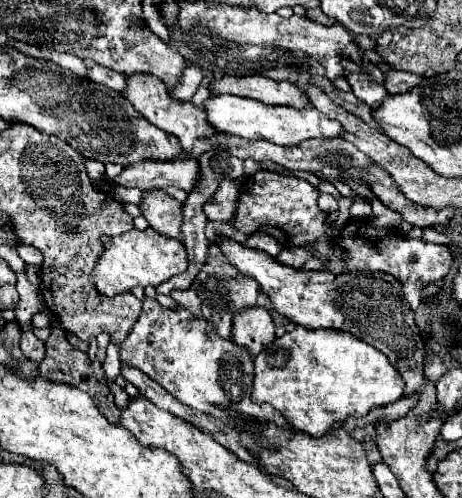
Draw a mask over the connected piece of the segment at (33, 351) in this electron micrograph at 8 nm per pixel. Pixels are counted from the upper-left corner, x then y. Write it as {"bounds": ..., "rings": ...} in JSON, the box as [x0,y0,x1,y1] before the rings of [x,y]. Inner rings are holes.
{"bounds":[19,332,45,362],"rings":[[[23,332],[19,346],[21,346],[21,352],[25,354],[25,358],[29,358],[33,362],[41,362],[45,356],[45,344],[33,332]]]}

